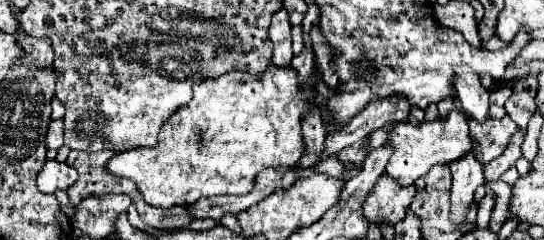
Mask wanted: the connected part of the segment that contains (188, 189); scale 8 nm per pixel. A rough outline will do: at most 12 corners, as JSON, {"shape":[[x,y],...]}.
{"shape":[[292,67],[194,85],[154,147],[114,155],[158,209],[298,163]]}

